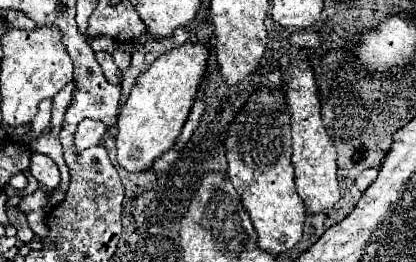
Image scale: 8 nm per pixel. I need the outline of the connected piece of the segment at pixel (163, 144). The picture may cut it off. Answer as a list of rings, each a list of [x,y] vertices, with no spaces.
[[[186,41],[172,51],[160,55],[134,81],[128,99],[120,109],[116,125],[116,149],[120,167],[132,173],[144,171],[154,163],[154,159],[172,149],[196,99],[198,83],[206,73],[206,59],[208,49],[204,45]]]

